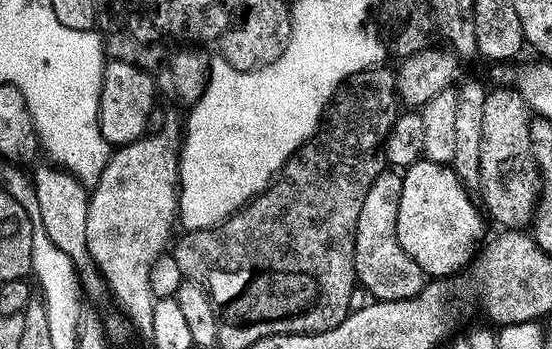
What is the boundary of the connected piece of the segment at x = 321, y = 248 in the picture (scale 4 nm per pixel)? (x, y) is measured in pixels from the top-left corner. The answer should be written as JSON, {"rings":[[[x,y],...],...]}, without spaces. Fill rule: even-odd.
{"rings":[[[382,65],[358,73],[360,79],[354,80],[338,100],[329,129],[318,132],[313,141],[286,163],[279,180],[268,191],[258,195],[236,215],[229,216],[221,226],[182,234],[182,239],[176,240],[177,248],[175,243],[171,251],[181,268],[192,266],[194,274],[200,275],[213,266],[213,257],[218,257],[215,259],[219,268],[233,271],[237,285],[233,289],[237,291],[259,267],[315,273],[323,285],[323,299],[321,307],[309,317],[309,325],[315,325],[315,333],[339,329],[341,320],[347,321],[350,315],[346,307],[355,303],[353,290],[359,287],[355,265],[357,226],[359,213],[363,213],[363,201],[367,201],[367,183],[345,179],[343,161],[373,149],[379,139],[386,143],[402,114],[397,71],[388,71],[387,67]],[[329,155],[331,161],[337,161],[335,175],[327,173],[319,163],[329,161]]]}

